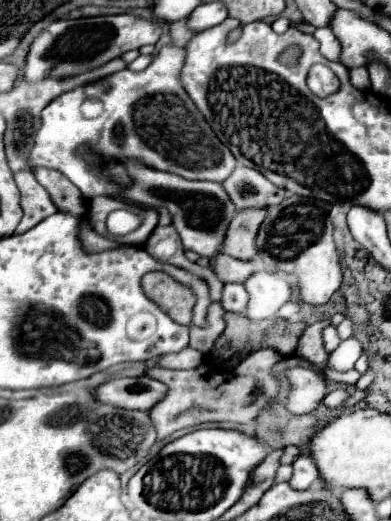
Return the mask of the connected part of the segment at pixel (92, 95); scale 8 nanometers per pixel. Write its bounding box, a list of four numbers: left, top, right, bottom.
[28,44,236,200]

